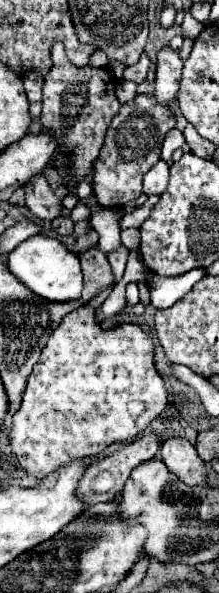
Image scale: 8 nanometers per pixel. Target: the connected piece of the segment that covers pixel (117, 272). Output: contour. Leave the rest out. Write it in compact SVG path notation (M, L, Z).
M118 248L118 250L114 250L114 252L110 252L108 256L108 262L110 262L110 266L112 266L112 272L114 272L114 276L118 276L118 280L122 278L122 274L124 274L124 268L126 268L126 258L128 258L128 248Z

